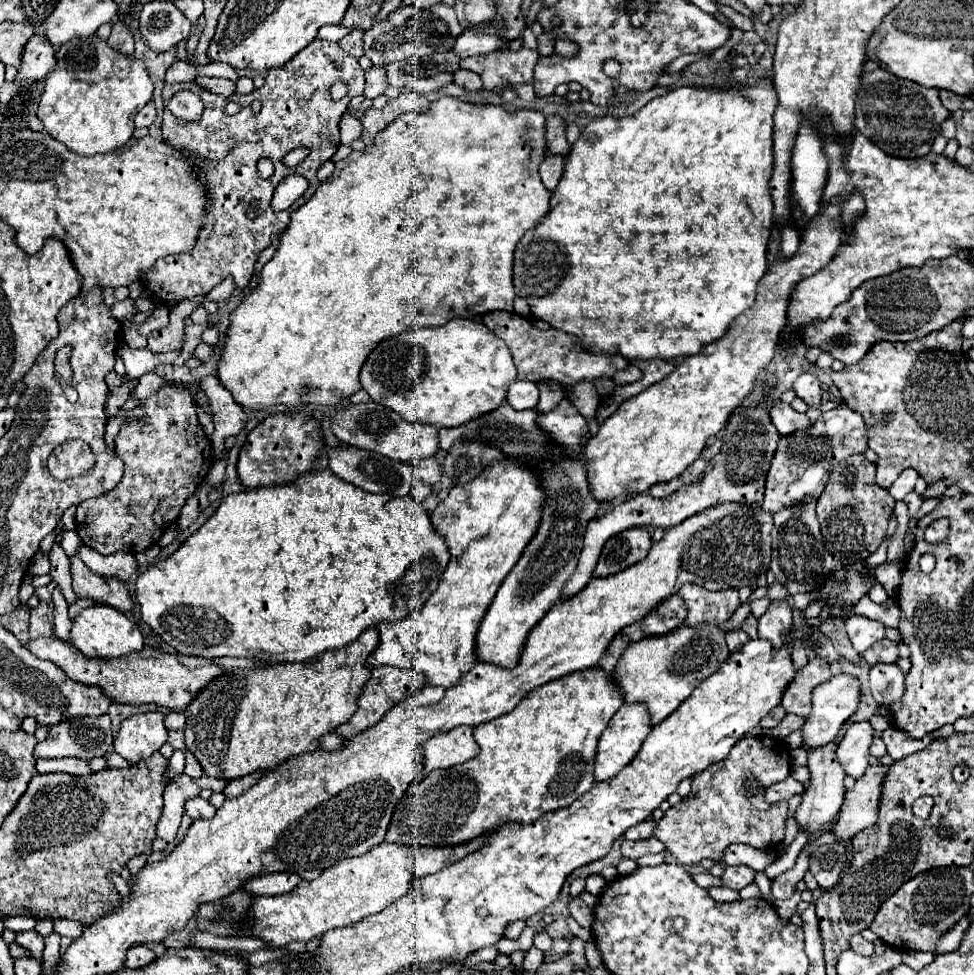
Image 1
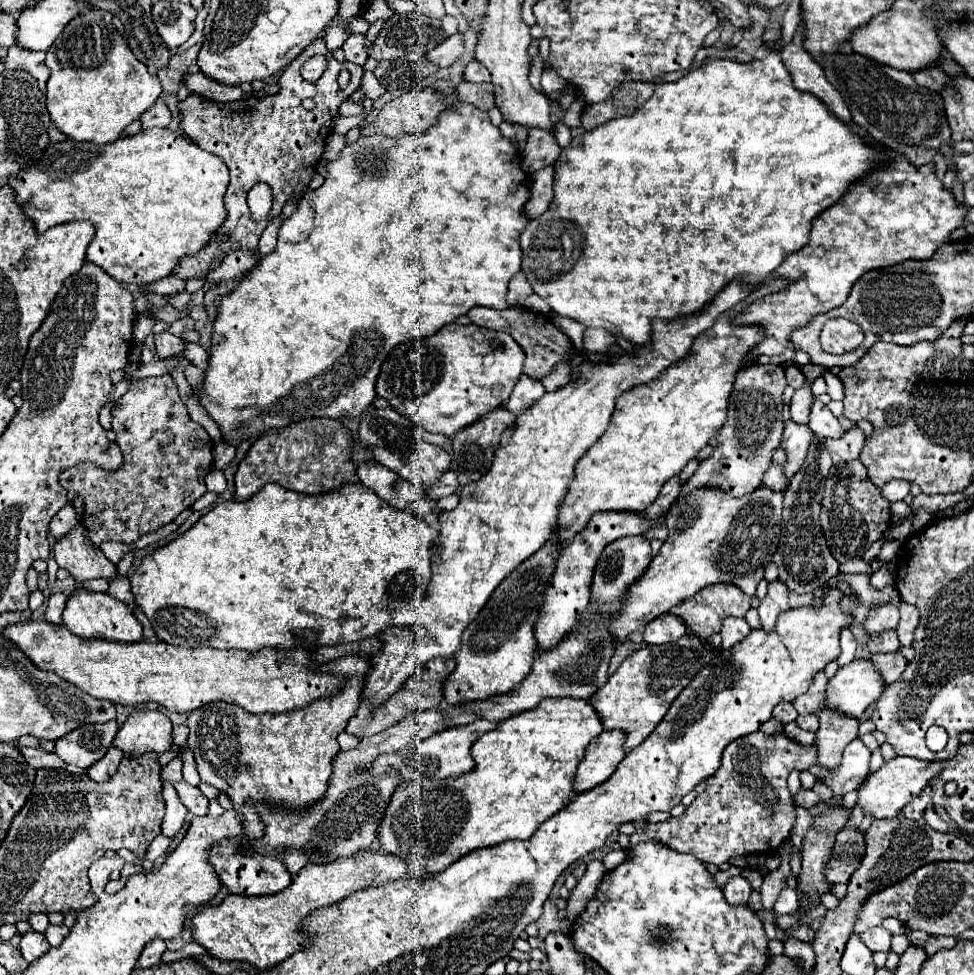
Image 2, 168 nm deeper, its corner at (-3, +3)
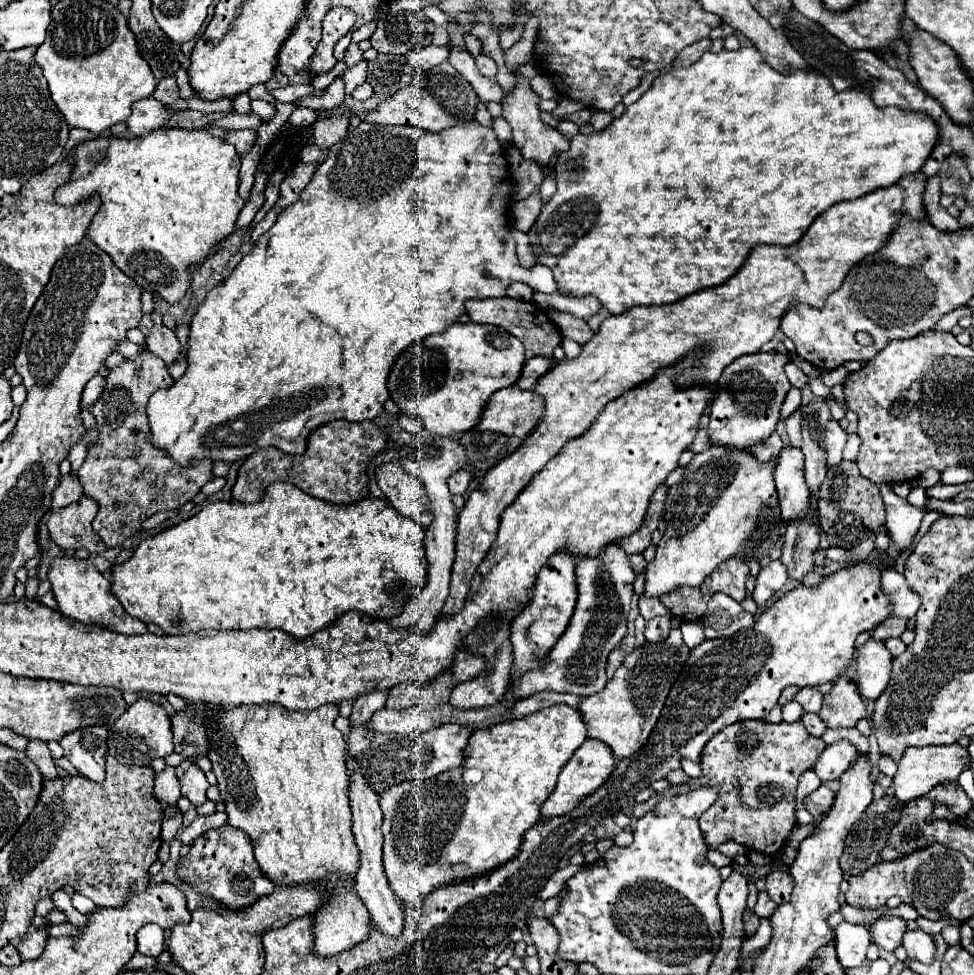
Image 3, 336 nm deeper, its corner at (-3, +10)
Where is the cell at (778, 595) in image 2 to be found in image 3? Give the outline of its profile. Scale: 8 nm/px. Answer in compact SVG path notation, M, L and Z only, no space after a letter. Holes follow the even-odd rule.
M770 561L764 569L760 569L760 573L756 577L756 587L754 587L752 599L760 607L768 605L768 601L782 589L786 579L788 579L786 567L780 561Z

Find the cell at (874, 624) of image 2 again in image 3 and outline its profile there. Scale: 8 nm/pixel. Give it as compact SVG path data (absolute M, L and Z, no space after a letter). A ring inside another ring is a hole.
M892 567L882 569L882 591L888 593L888 601L892 607L890 615L896 617L906 617L912 619L920 607L920 599L918 595L906 585L906 579L902 573L894 571Z

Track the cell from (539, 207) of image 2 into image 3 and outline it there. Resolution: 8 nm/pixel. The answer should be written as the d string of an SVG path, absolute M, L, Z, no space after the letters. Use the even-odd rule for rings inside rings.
M536 189L530 197L522 199L522 201L516 201L514 203L514 209L512 209L512 219L514 219L514 227L528 233L530 227L534 225L538 213L542 209L542 195L540 191Z

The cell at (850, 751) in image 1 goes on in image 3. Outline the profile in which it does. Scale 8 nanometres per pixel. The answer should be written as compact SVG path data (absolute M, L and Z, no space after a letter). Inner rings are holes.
M842 739L842 741L838 741L838 743L828 745L828 747L822 751L822 755L820 755L818 761L816 761L814 771L816 771L816 775L818 775L822 781L838 779L848 767L854 765L854 761L856 761L858 755L860 755L858 749L856 749L850 741Z

